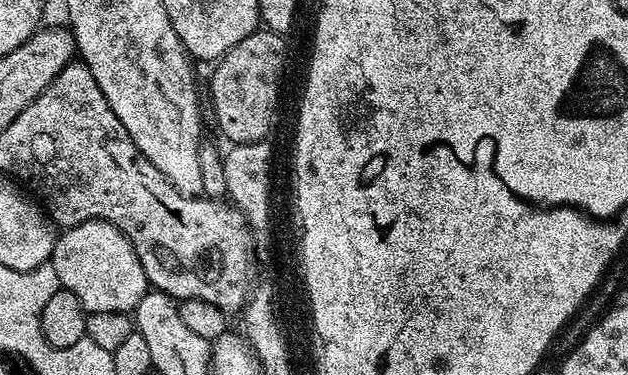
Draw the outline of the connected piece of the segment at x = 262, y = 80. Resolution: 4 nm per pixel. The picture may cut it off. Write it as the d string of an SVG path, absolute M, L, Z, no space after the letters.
M260 28L245 36L241 44L233 44L233 48L229 48L229 52L214 63L215 71L211 74L211 106L215 109L215 122L219 125L220 132L228 138L226 140L228 143L253 144L267 138L264 130L267 130L271 106L274 106L275 81L278 78L280 57L289 53L287 40L284 35Z

